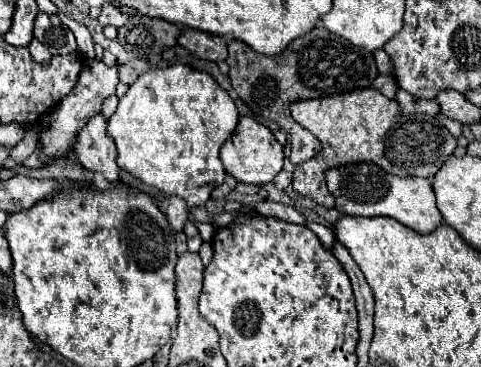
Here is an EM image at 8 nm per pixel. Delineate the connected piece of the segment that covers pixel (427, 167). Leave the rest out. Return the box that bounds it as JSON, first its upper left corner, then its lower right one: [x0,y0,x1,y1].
[291,88,457,208]

